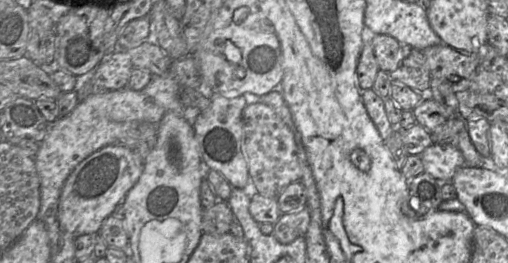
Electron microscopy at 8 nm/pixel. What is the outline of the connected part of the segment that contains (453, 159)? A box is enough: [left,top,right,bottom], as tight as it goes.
[419,143,465,182]

